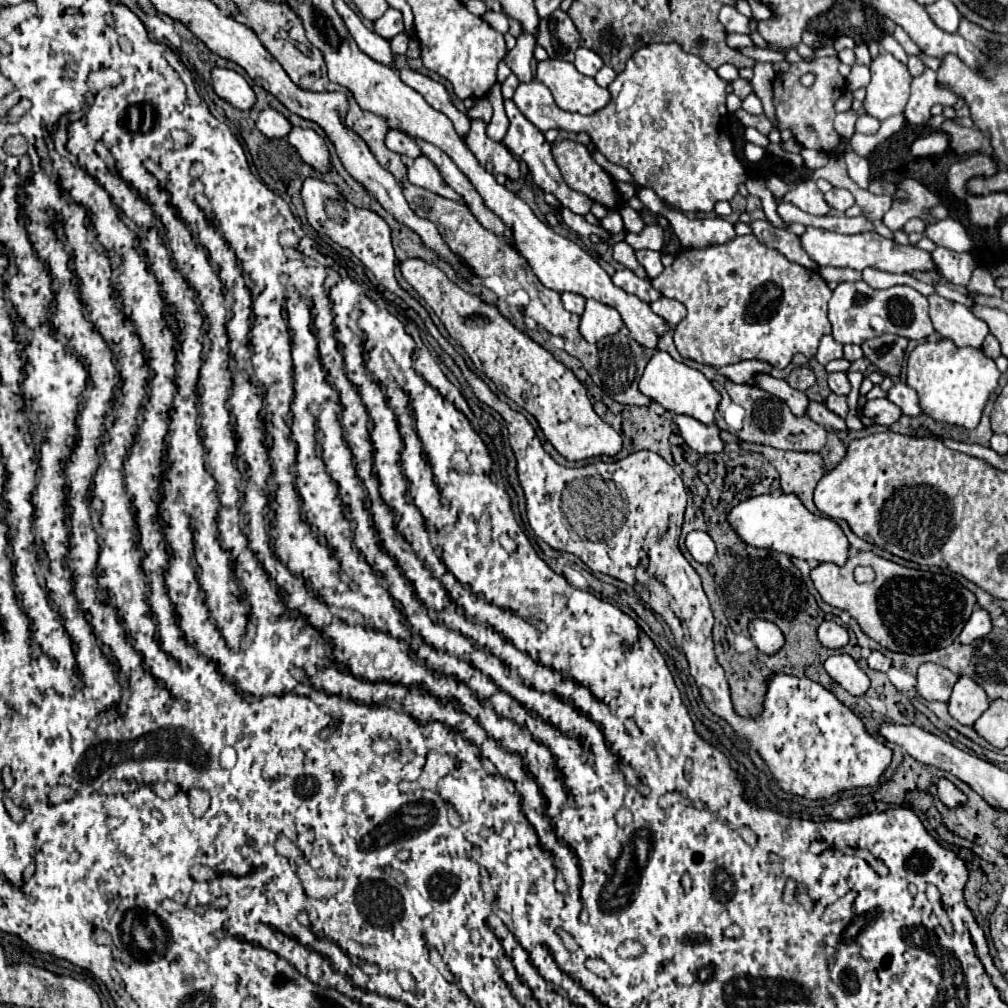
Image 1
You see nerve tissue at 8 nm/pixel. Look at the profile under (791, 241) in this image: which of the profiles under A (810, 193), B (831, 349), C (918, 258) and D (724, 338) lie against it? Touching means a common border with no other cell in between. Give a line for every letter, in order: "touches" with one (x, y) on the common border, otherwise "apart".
A: apart
B: apart
C: touches (806, 253)
D: touches (782, 254)

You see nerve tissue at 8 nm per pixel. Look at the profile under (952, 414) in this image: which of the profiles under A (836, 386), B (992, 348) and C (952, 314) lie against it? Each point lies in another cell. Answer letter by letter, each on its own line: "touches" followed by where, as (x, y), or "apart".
A: apart
B: touches (986, 355)
C: touches (957, 344)

